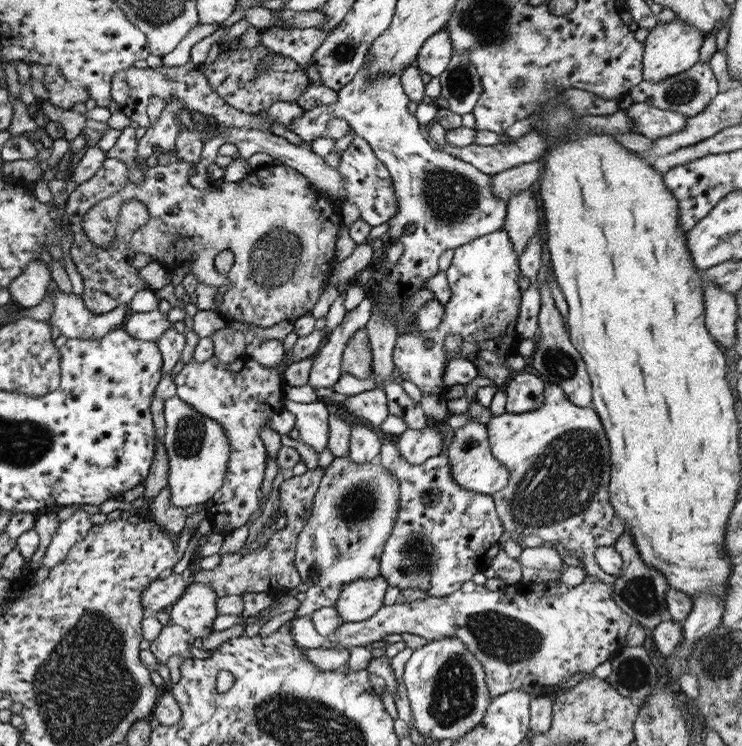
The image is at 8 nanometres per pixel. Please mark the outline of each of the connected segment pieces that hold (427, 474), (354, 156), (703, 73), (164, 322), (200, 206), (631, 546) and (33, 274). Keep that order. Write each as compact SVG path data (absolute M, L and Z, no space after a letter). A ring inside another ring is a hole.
M382 435L381 438L381 451L377 462L380 463L382 468L388 470L390 476L396 478L396 482L399 484L399 513L392 528L390 539L386 542L384 551L381 554L381 575L386 577L385 581L388 581L389 586L398 586L400 590L403 588L419 588L420 590L426 591L427 596L430 597L448 596L456 592L456 590L463 585L463 582L470 580L476 572L484 572L488 566L491 566L492 559L498 554L500 548L503 548L503 545L500 543L500 538L502 538L505 531L504 528L502 528L500 518L498 518L493 496L480 494L457 485L450 474L450 466L448 466L448 458L446 458L445 452L439 456L430 458L427 462L421 463L420 465L412 466L412 464L408 464L408 462L400 456L401 452L396 450L396 436Z
M358 135L352 139L346 150L340 153L338 172L345 178L347 186L344 201L354 204L360 210L360 219L371 227L389 222L397 213L398 201L394 196L393 180L385 164L373 153L372 147Z
M709 62L697 63L679 75L665 78L660 82L643 80L628 92L635 103L648 103L656 108L671 110L687 117L700 114L718 93L718 81Z
M159 309L150 312L129 312L122 328L134 338L154 342L170 328L172 323Z
M173 157L165 166L157 164L148 167L143 174L144 183L141 187L128 181L116 195L98 202L98 205L88 210L82 219L85 234L97 247L113 249L120 207L134 199L146 205L149 212L148 220L134 231L129 246L126 246L130 259L136 263L155 261L166 270L174 271L180 264L190 262L190 273L199 280L199 284L225 289L224 294L217 294L214 312L229 322L240 321L268 328L282 320L296 321L301 316L310 314L327 285L336 262L336 241L339 226L343 224L339 203L316 190L301 172L285 164L269 161L248 173L240 182L212 179L210 191L196 189L188 182L196 174L195 165L196 163ZM222 250L231 250L235 256L234 265L224 274L214 269L214 258Z
M628 531L618 538L614 548L622 555L623 565L617 576L614 576L613 599L626 614L631 616L633 623L641 624L647 630L647 634L650 634L660 622L670 619L665 599L665 592L668 589L666 577L658 569L649 567L643 561L636 544L632 542L632 534L628 534Z
M40 258L32 261L24 272L13 280L8 287L11 300L21 304L24 308L33 307L42 302L50 284L50 268Z

